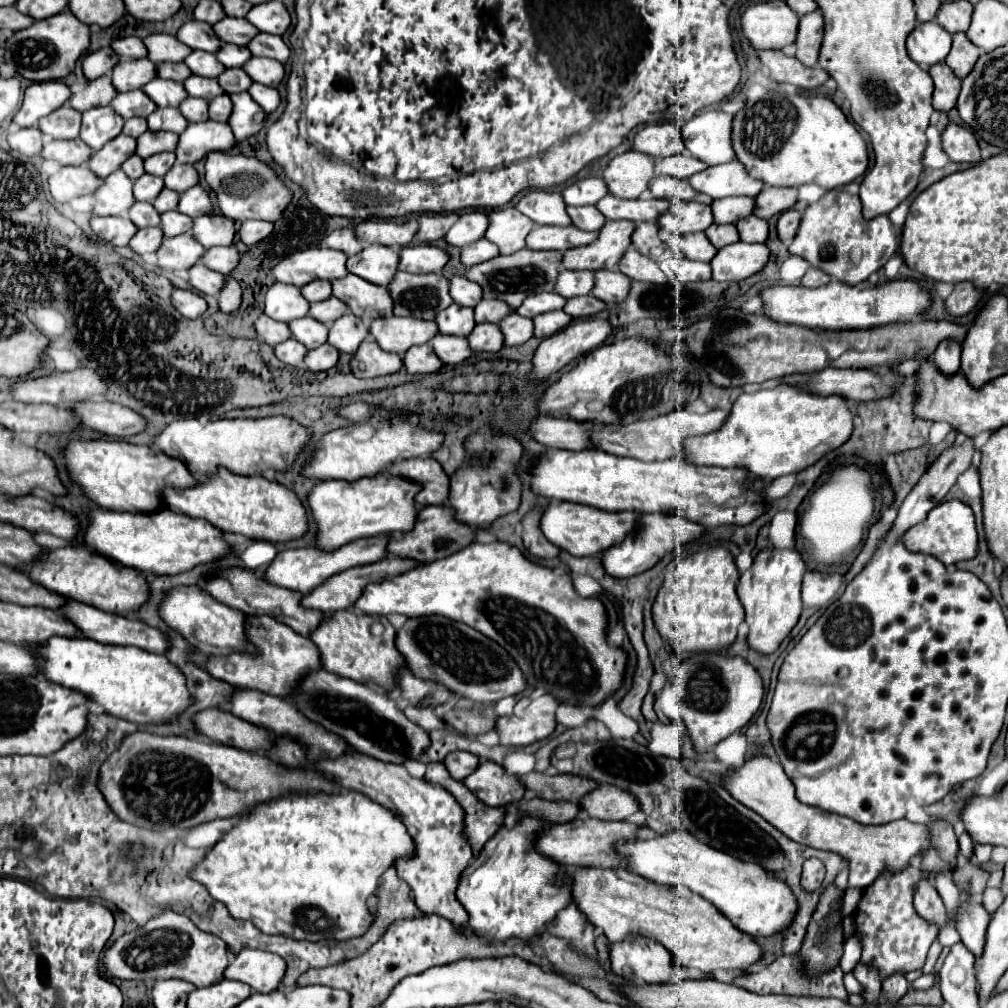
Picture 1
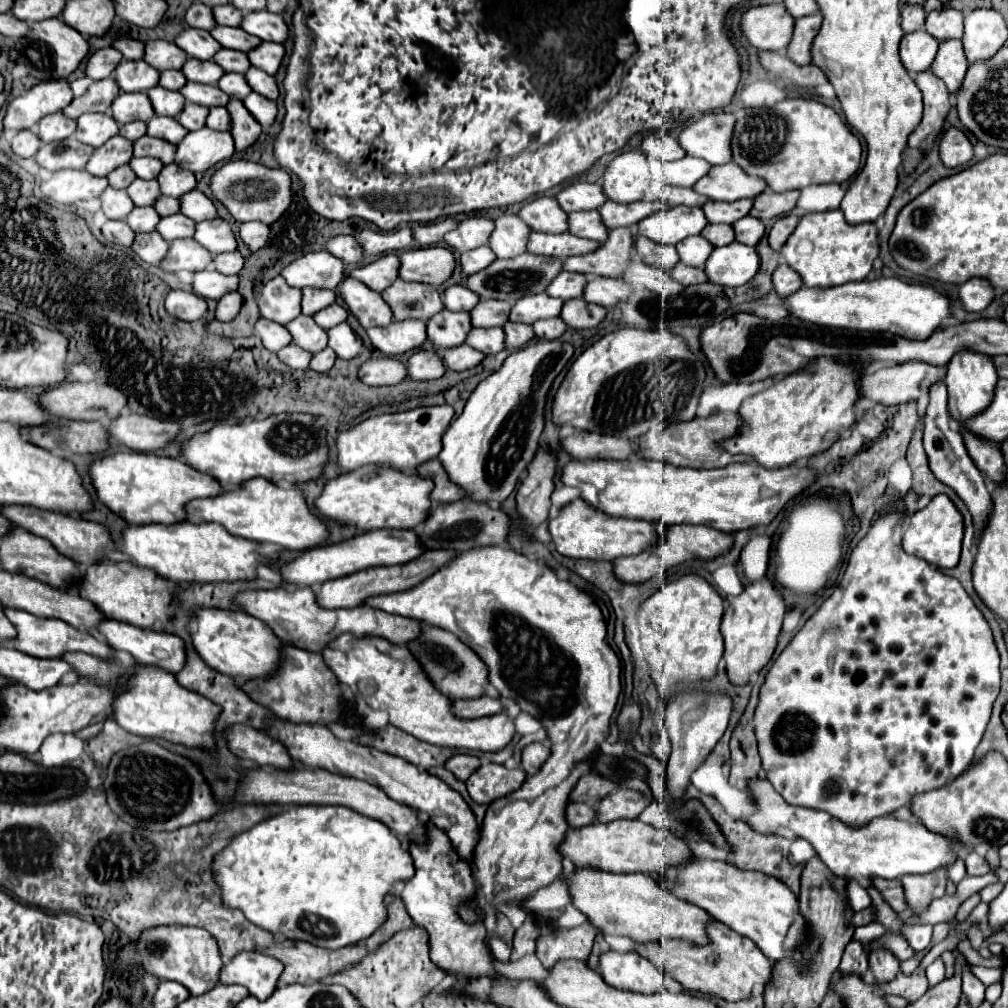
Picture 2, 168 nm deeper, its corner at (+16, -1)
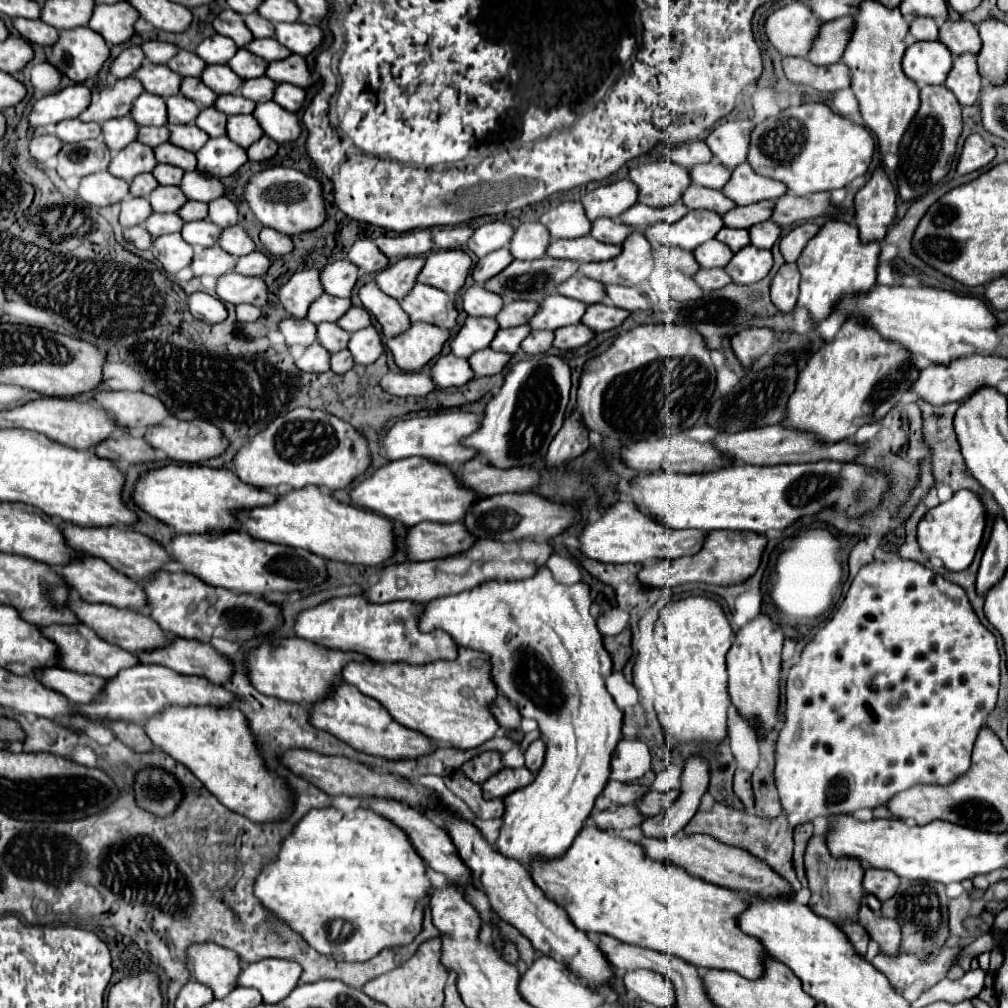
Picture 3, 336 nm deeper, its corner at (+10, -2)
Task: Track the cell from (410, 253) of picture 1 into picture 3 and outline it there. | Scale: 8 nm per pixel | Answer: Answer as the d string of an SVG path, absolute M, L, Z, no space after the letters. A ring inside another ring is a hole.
M460 249L434 251L428 255L418 281L438 287L450 295L458 295L470 273L472 259Z

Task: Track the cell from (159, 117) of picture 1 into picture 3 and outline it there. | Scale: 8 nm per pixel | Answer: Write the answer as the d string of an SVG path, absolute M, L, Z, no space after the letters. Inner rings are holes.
M178 125L178 127L170 127L170 143L196 153L200 147L204 147L204 143L210 137L198 129L196 125Z

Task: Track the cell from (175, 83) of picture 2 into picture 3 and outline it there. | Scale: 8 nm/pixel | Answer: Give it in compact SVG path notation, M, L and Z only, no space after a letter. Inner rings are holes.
M182 79L182 87L180 87L180 93L192 101L198 101L202 103L202 107L214 107L218 95L208 89L200 79Z

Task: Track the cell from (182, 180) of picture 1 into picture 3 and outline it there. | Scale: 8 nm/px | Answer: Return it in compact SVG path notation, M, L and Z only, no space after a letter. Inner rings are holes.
M188 171L182 179L182 191L188 199L210 203L224 195L224 185L220 179L212 175L202 175L200 171Z

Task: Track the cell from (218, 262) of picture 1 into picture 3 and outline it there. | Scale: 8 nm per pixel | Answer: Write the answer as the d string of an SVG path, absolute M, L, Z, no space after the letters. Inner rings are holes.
M254 251L250 255L240 257L234 271L242 273L242 275L258 275L258 277L262 277L270 269L270 265L272 265L272 261L266 255L262 255L260 251Z

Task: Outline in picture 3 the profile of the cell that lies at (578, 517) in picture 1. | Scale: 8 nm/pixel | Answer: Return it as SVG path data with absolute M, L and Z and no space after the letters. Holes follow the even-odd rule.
M616 503L608 513L596 521L588 523L580 535L580 551L602 563L644 563L646 559L678 559L684 555L696 555L706 539L706 531L700 529L672 529L650 515L642 515L640 507L634 503Z

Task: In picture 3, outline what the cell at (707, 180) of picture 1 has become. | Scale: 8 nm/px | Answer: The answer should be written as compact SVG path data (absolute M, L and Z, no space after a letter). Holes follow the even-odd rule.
M748 163L738 165L732 171L730 183L722 189L722 193L734 199L738 205L752 205L764 199L778 199L786 191L788 189L784 183L754 173L754 169Z

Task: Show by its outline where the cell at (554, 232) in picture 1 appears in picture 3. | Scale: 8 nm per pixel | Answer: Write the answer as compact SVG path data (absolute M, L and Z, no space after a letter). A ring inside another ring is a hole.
M592 235L578 239L552 239L546 255L556 259L574 259L578 263L586 261L608 261L620 255L620 245L606 245L596 241Z

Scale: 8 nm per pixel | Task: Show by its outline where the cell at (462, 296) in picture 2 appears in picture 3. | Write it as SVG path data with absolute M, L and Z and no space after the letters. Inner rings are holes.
M472 285L462 291L462 305L470 317L496 317L504 307L504 299L482 285Z

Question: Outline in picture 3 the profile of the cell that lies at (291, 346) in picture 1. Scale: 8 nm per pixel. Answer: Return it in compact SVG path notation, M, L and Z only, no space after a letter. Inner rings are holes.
M314 343L314 345L306 347L306 351L296 359L296 365L302 371L324 373L324 371L330 371L330 357L332 355L320 343Z

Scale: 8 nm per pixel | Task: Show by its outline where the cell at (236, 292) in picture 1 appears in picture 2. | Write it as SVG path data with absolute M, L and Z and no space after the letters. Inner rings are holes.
M228 292L228 294L224 294L224 296L218 300L216 318L222 320L222 322L228 322L228 320L232 320L232 318L240 312L240 306L242 306L240 294L238 294L238 292Z

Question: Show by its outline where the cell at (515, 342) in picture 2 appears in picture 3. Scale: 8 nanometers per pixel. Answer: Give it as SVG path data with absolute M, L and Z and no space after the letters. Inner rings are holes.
M532 331L524 341L522 341L522 351L526 355L542 355L552 349L554 333L550 331Z

